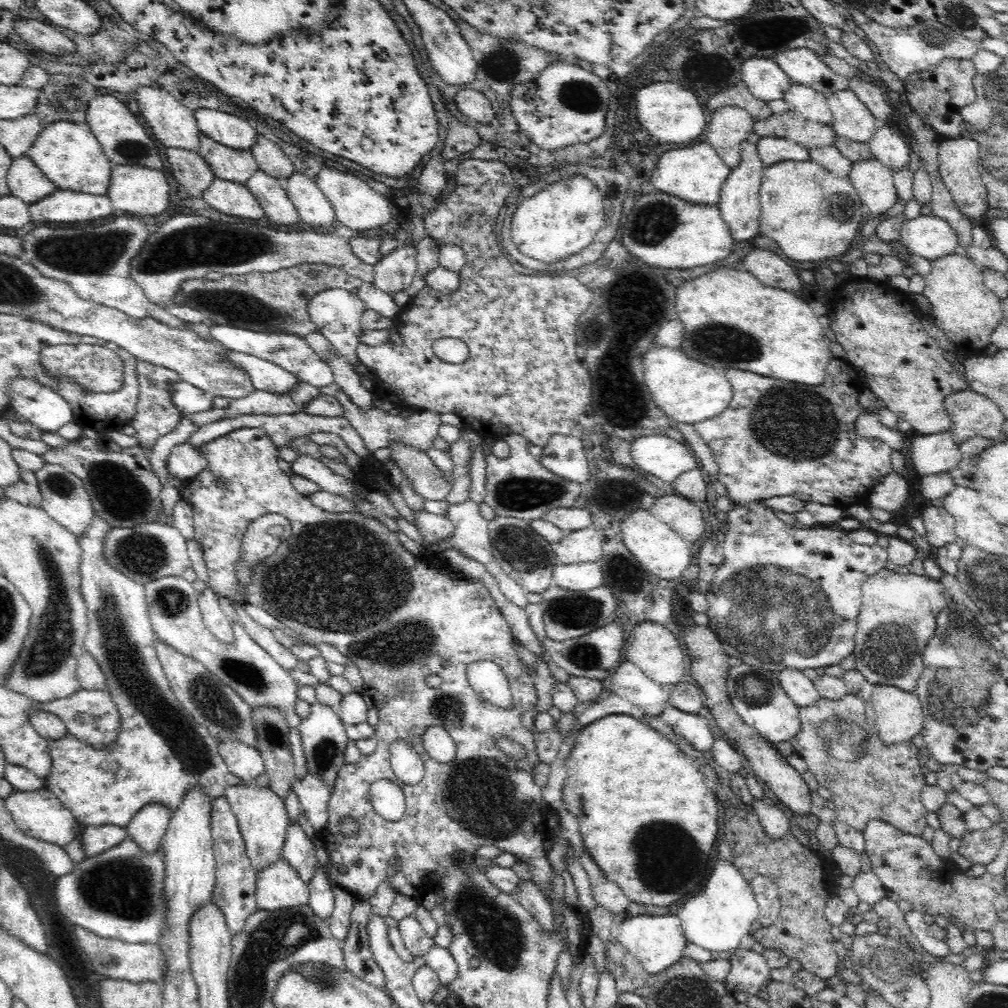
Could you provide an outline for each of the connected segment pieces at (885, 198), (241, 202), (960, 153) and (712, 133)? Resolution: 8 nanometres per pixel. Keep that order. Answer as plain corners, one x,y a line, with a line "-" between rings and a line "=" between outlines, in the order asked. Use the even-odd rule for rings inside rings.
878,159
853,162
848,179
861,202
866,202
866,208
874,216
883,216
899,198
893,181
893,170
884,166
=
215,177
211,184
212,186
204,191
203,200
214,210
228,216
240,216
252,220
266,218
264,210
247,185
225,181
218,177
=
943,138
938,146
939,172
944,185
952,193
956,207
968,219
974,220
984,217
987,204
987,192
979,173
979,159
981,149
977,140
973,138
=
723,106
712,111
706,140
731,168
741,161
741,142
754,132
752,115
737,106

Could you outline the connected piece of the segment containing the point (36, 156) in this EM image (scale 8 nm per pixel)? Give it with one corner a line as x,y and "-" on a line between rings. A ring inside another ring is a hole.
60,121
45,126
33,142
28,156
57,189
82,191
83,194
100,196
108,190
113,167
87,121
80,124

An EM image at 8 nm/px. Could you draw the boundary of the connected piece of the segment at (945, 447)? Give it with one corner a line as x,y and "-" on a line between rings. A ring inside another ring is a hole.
952,433
916,435
911,442
912,464
922,477
949,472
961,461
959,444
954,442

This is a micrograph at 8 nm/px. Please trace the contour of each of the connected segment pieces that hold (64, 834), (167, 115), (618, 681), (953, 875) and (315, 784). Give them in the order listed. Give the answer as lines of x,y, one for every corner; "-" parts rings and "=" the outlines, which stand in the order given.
40,789
34,792
13,793
5,798
6,811
10,814
18,829
29,837
65,847
74,839
80,838
84,826
76,821
72,812
65,808
57,799
56,795
48,789
=
158,86
141,87
133,95
138,102
139,111
144,116
145,124
154,132
159,142
162,142
167,148
184,149
199,152
200,148
200,129
194,116
194,111
184,106
173,94
166,89
160,89
=
630,661
617,666
605,687
614,695
626,698
638,706
645,716
656,716
656,720
670,706
669,697
674,688
672,685
660,685
652,681
=
877,819
869,822
863,837
872,871
878,875
882,886
910,902
918,912
943,916
948,924
956,925
961,934
964,931
975,934
978,930
991,930
999,921
993,902
996,896
1004,893
1003,878
988,871
982,876
965,875
952,859
936,854
931,843
922,836
905,834
=
316,775
295,778
292,791
299,798
302,814
307,816
310,825
319,832
328,821
328,802
331,790

